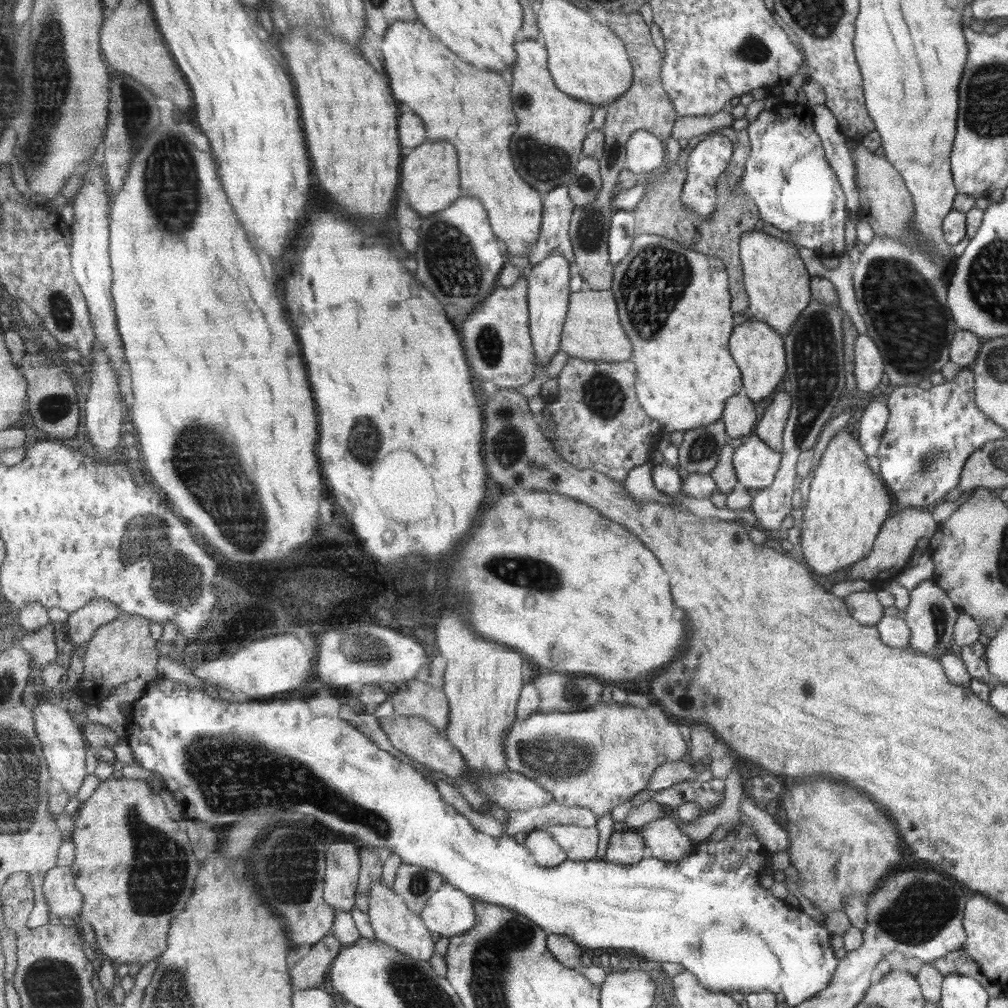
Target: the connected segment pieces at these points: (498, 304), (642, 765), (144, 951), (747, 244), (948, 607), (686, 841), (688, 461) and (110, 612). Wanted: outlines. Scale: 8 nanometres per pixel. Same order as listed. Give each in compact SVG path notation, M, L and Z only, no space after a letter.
M522 277L511 287L498 286L463 326L465 348L475 375L502 388L518 389L529 384L537 370L537 353L530 331L529 281Z
M614 700L599 702L581 712L553 712L532 714L527 720L512 724L506 742L509 770L532 778L554 796L563 806L590 808L597 818L612 814L614 808L629 802L648 788L655 770L665 762L680 761L690 752L678 724L673 724L659 704L647 709L619 706Z
M107 778L82 802L71 837L77 845L72 870L76 874L76 887L84 896L80 917L93 925L100 952L115 965L127 962L145 966L163 954L167 950L171 920L185 910L193 894L199 864L188 832L179 824L169 816L159 793L155 794L143 779Z
M763 231L745 232L739 242L740 264L743 266L743 285L748 292L749 312L755 321L765 323L784 337L799 313L810 301L810 276L793 244L779 240Z
M933 578L922 580L908 591L909 602L903 612L903 620L909 627L909 650L938 659L953 649L952 628L958 615L958 609L949 600L944 590L937 586Z
M673 818L648 822L641 828L641 834L645 838L649 855L669 863L689 858L689 854L693 854L697 848L697 842L679 830Z
M721 420L685 434L685 442L681 446L681 466L689 472L709 474L716 466L719 450L723 450L725 434Z
M96 598L77 612L69 614L67 620L69 640L77 645L89 642L100 626L126 615L127 613L114 602Z

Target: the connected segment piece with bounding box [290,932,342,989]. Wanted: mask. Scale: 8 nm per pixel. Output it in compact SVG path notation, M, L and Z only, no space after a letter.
M332 932L319 943L301 951L297 963L290 970L293 985L299 989L327 986L333 961L341 949L341 941Z

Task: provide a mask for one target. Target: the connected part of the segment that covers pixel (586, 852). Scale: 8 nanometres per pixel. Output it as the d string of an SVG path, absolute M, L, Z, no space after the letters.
M547 823L544 830L552 834L555 841L567 852L569 860L585 862L598 858L599 827Z

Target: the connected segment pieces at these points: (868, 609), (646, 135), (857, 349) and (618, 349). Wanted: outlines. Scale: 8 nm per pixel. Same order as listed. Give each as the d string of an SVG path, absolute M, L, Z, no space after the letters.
M875 587L866 591L853 592L842 598L847 612L859 623L873 627L883 616L883 607L877 600Z
M648 130L634 132L626 147L626 168L635 174L661 171L667 163L665 142Z
M858 334L853 347L852 381L854 388L867 394L879 384L881 374L883 374L883 366L881 366L879 350L875 348L873 340L866 334Z
M589 289L588 291L577 291L570 294L570 307L564 324L560 351L565 352L569 358L580 357L585 361L608 361L609 363L631 361L633 354L633 344L627 336L627 332L622 322L619 322L617 314L617 300L611 290L597 291Z

